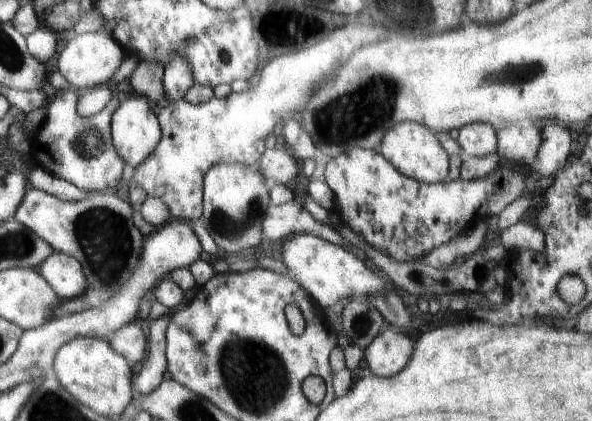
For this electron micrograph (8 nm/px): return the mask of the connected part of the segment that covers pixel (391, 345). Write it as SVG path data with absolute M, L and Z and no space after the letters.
M395 327L377 334L364 351L364 359L369 371L377 377L384 378L397 376L407 363L410 363L413 355L409 337Z

